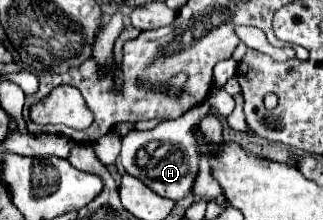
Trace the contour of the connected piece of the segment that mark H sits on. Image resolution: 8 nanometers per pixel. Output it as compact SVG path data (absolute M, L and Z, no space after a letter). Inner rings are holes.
M205 99L201 105L195 105L179 119L161 121L155 129L149 131L129 131L123 137L123 147L119 161L125 167L125 171L139 181L143 181L151 191L155 191L161 197L179 201L185 195L189 195L193 179L199 171L199 155L197 155L197 141L191 135L191 131L199 125L199 121L209 113L211 105ZM177 149L177 151L171 151Z

